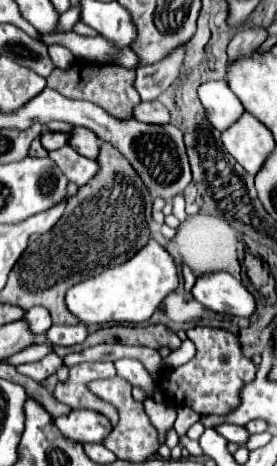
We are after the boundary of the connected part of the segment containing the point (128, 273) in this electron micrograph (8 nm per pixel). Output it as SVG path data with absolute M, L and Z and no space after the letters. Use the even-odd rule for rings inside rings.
M154 238L134 254L122 266L114 266L88 278L76 286L72 286L66 294L66 306L72 314L78 316L80 322L92 324L106 324L106 322L128 322L140 324L146 322L162 304L162 300L172 294L180 284L178 266L174 258L168 254L164 246L160 246Z

